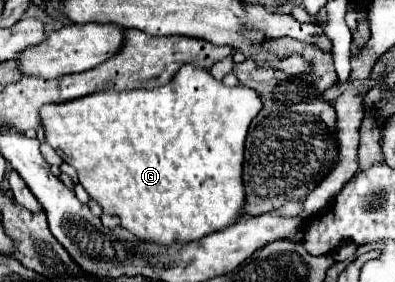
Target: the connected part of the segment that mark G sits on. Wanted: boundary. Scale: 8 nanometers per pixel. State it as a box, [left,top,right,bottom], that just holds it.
[41,66,261,246]

